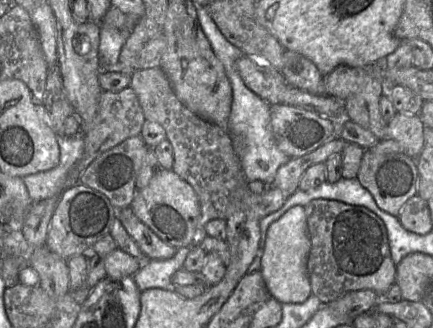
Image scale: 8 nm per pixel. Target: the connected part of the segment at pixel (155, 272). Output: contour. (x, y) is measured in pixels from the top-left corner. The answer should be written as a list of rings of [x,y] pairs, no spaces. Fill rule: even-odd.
[[[191,247],[178,249],[173,257],[165,260],[146,260],[133,276],[134,282],[142,292],[150,288],[171,289],[173,275],[183,268]]]

